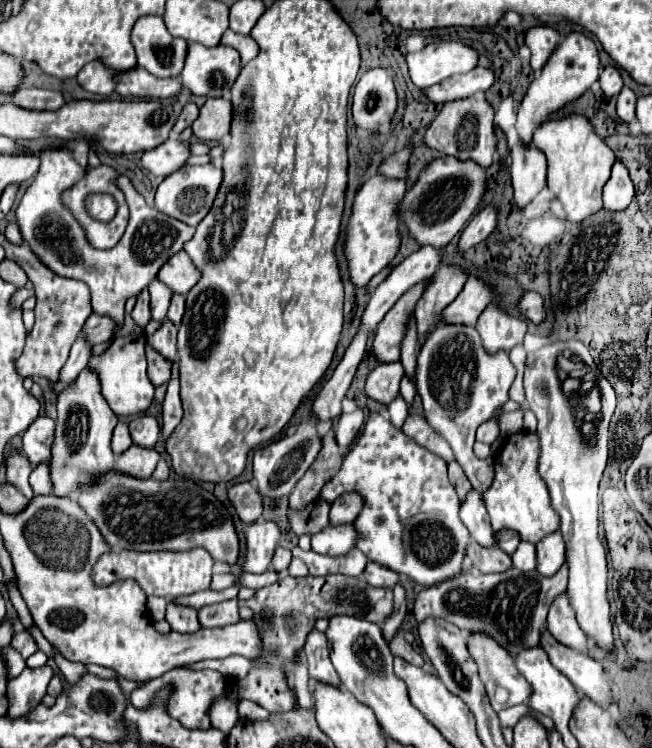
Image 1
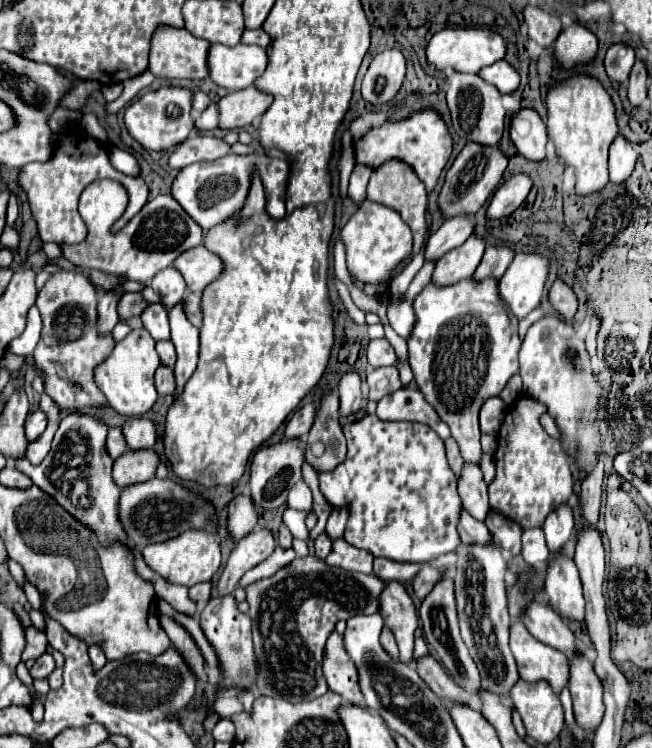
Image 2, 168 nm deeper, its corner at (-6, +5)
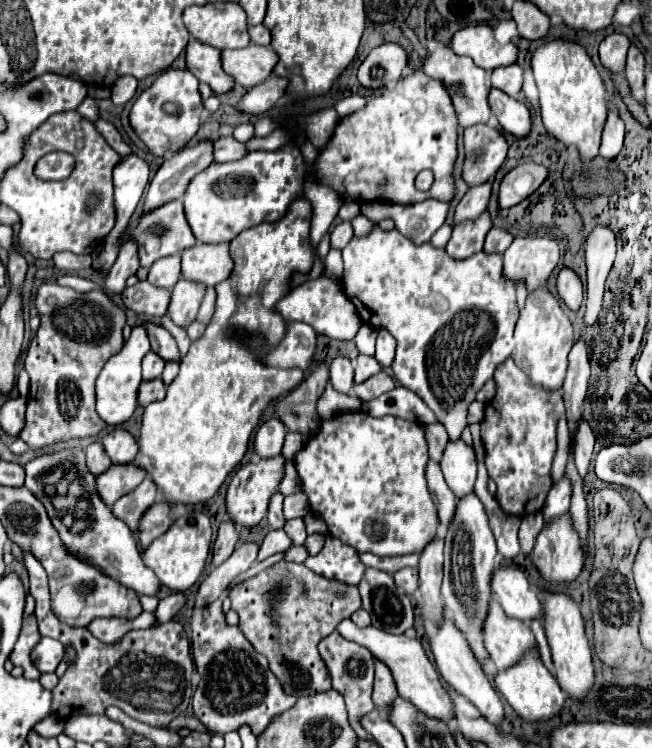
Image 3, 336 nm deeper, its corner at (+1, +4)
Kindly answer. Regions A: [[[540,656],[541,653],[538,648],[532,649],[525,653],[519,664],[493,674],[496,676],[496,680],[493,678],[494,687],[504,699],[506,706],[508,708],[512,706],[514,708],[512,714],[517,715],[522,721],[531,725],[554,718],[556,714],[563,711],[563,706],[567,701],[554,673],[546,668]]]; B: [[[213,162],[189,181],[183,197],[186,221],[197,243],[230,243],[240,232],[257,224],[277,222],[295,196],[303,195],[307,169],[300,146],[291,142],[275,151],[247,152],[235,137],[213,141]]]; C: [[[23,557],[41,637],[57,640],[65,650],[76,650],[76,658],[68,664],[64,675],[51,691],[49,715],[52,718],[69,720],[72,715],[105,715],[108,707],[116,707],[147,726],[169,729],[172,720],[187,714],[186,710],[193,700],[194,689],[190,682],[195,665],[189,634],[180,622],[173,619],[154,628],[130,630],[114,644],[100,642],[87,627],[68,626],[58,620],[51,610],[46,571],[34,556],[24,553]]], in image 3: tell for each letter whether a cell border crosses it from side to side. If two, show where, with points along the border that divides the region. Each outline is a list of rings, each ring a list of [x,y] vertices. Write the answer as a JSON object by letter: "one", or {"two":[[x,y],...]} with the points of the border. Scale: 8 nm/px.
{"A":"one","B":{"two":[[247,152],[238,159],[213,162]]},"C":"one"}

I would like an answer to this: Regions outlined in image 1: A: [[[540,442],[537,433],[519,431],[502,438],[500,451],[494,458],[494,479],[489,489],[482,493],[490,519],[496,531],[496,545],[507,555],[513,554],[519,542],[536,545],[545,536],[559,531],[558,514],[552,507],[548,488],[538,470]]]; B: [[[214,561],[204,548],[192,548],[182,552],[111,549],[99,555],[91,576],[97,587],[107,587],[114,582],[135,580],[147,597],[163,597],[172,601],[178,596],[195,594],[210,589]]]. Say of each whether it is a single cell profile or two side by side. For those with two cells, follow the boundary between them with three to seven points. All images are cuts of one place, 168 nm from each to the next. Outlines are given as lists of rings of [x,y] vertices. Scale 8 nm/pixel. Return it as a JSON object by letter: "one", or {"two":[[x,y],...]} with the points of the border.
{"A":{"two":[[496,531],[504,528],[512,529],[522,540]]},"B":"one"}

